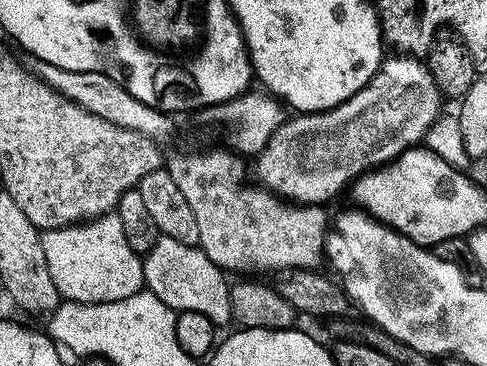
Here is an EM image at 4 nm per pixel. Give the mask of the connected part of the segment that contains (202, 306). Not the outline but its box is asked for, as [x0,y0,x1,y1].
[143,235,233,325]

